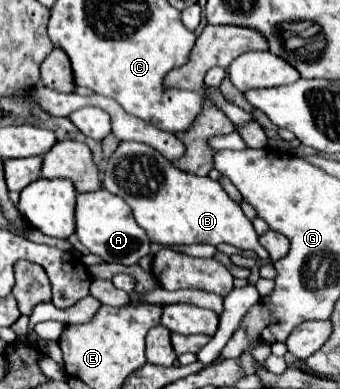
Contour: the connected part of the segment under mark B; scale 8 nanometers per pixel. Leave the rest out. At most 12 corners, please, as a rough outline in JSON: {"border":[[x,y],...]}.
{"border":[[123,141],[103,187],[163,245],[269,257],[217,181]]}

